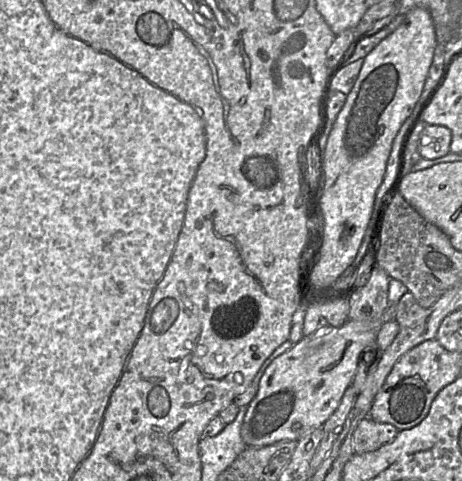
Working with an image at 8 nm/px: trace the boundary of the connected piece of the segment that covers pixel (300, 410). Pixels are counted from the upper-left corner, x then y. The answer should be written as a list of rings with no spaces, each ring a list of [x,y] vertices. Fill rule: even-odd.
[[[382,320],[347,321],[340,327],[324,326],[304,336],[291,349],[277,357],[265,370],[257,394],[247,406],[241,437],[247,447],[265,447],[281,441],[298,441],[323,425],[338,408],[346,389],[352,384],[363,350],[376,343]]]

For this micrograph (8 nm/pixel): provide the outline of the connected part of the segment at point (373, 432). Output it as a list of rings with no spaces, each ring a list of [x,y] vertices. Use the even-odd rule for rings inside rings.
[[[365,417],[356,426],[353,434],[354,454],[372,452],[391,442],[398,429],[388,423],[378,423]]]

